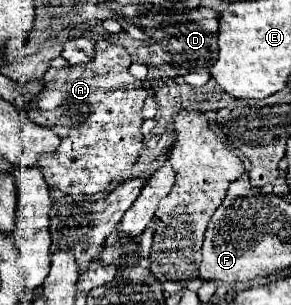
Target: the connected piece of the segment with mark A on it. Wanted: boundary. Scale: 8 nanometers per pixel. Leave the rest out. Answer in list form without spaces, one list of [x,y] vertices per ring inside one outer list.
[[[108,39],[96,43],[96,57],[90,63],[66,69],[48,69],[46,87],[32,101],[28,119],[52,129],[60,137],[54,157],[40,157],[38,165],[50,187],[62,193],[92,195],[104,191],[112,181],[130,175],[142,149],[142,105],[148,93],[142,81],[128,73],[130,53]]]

